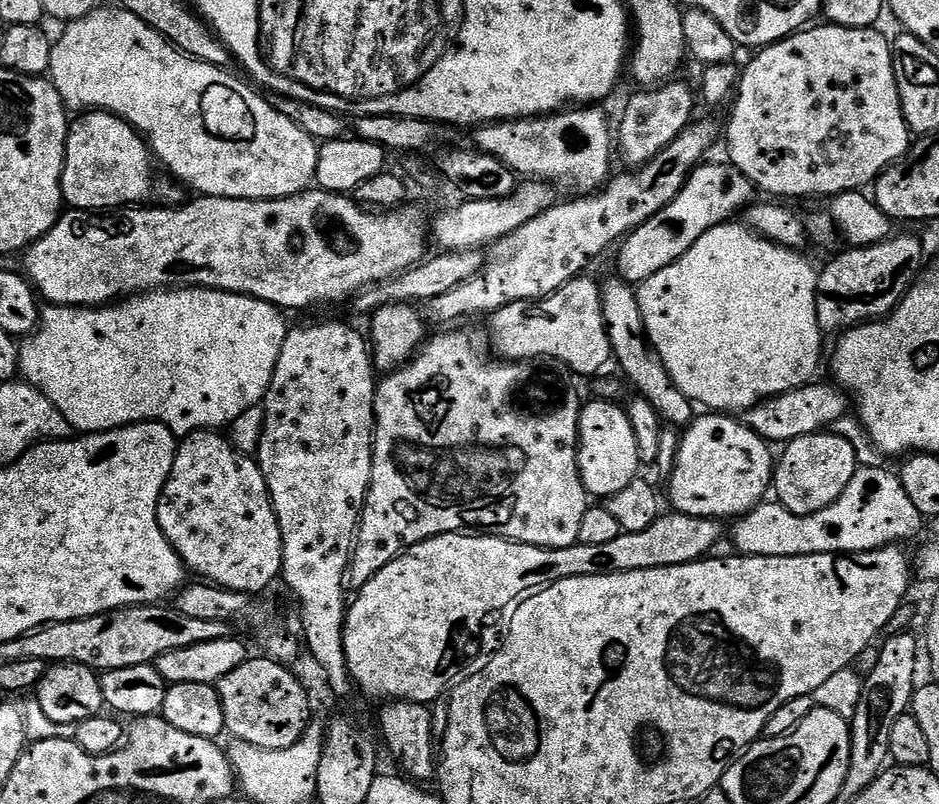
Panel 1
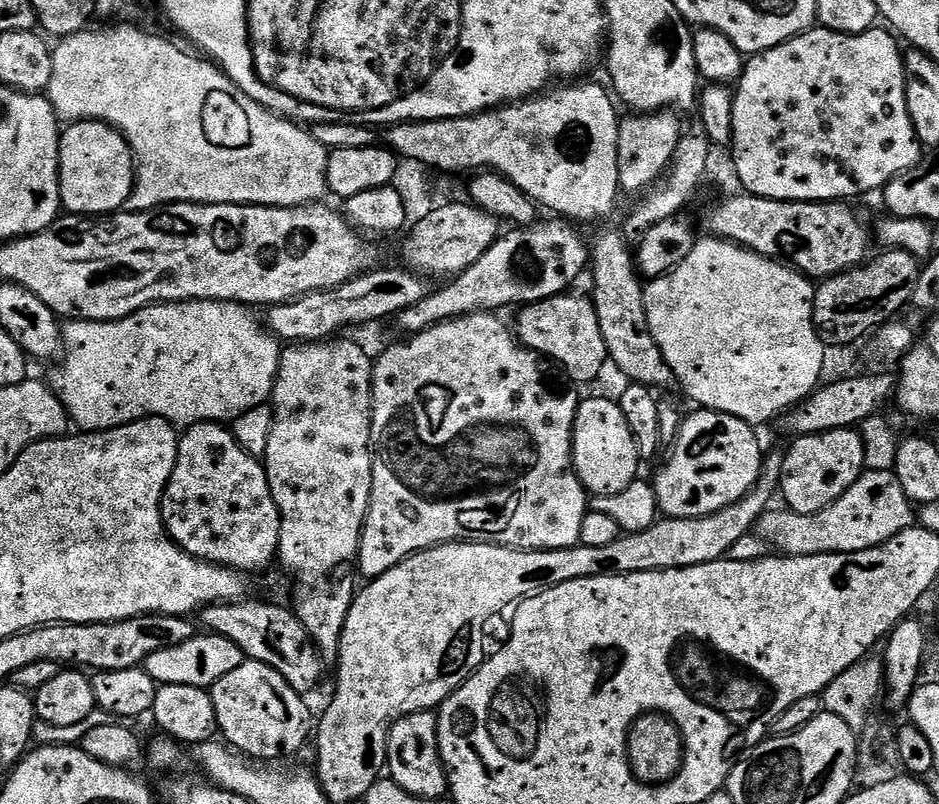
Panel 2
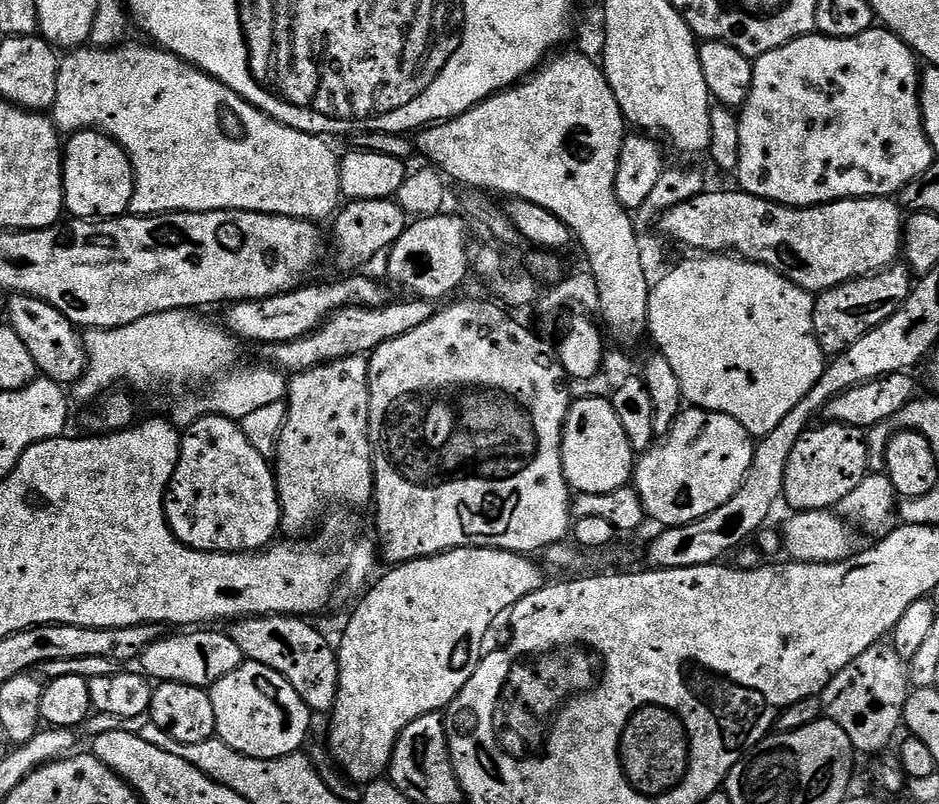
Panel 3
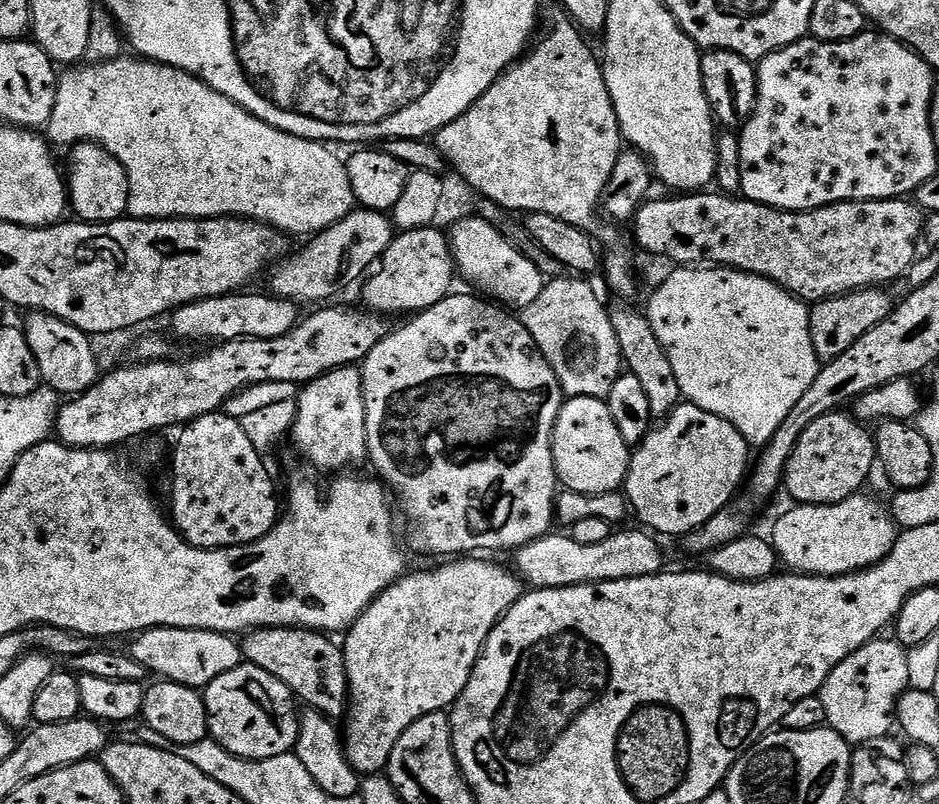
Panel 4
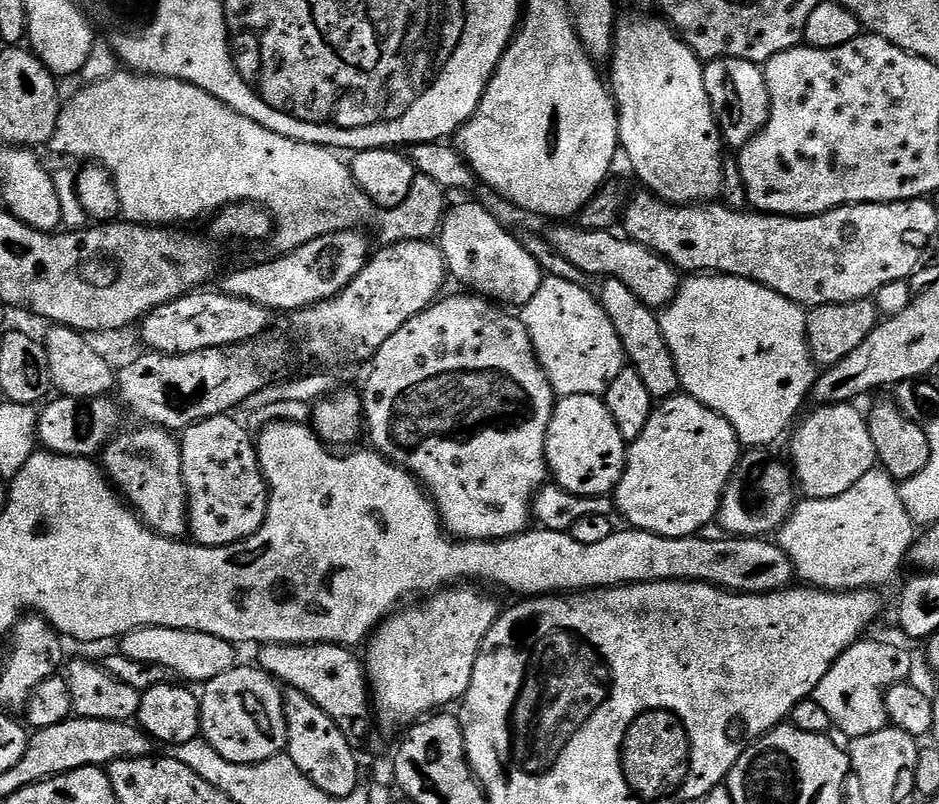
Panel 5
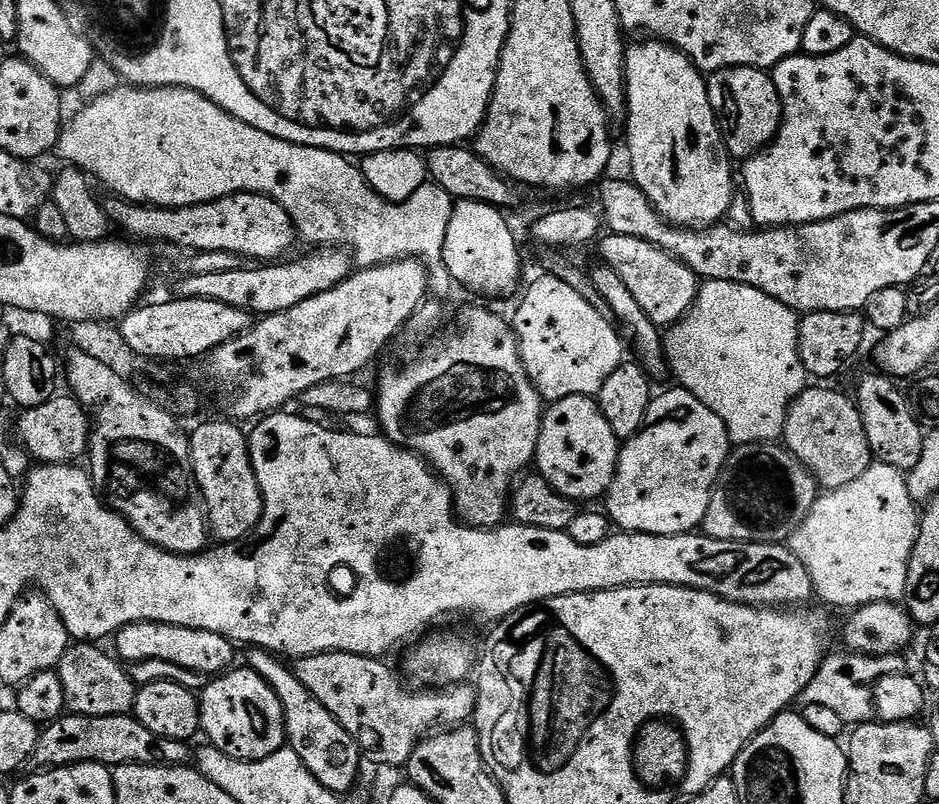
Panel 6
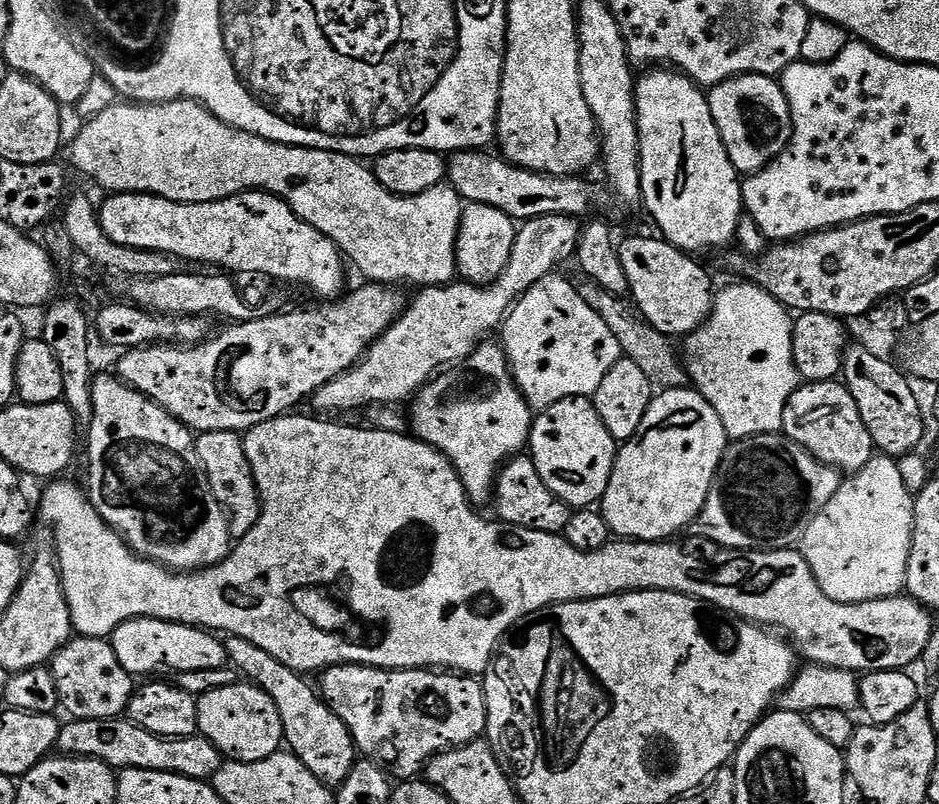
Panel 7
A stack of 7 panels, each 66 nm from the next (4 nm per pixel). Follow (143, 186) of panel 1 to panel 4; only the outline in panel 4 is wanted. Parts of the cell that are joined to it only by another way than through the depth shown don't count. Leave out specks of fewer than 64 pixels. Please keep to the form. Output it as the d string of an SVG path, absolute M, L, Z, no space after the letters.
M78 144L71 149L72 165L66 168L66 187L71 211L76 211L81 221L90 224L109 224L112 220L119 220L128 211L128 183L126 170L122 170L122 162L118 162L105 150L101 144Z

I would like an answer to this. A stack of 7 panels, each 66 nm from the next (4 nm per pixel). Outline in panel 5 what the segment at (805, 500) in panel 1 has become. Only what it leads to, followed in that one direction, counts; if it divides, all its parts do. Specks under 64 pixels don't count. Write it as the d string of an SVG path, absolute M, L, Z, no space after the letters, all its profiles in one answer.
M852 402L822 404L813 407L813 412L808 417L805 415L795 425L791 433L790 467L799 491L807 499L838 498L840 494L850 490L864 474L877 467L874 438L870 438L865 413L859 412L856 407Z

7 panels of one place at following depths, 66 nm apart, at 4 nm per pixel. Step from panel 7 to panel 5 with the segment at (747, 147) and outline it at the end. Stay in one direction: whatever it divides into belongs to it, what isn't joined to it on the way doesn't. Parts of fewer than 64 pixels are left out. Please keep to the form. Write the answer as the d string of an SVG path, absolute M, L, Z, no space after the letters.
M738 58L709 60L704 64L704 81L723 143L733 150L743 148L766 126L770 114L770 94L763 67Z

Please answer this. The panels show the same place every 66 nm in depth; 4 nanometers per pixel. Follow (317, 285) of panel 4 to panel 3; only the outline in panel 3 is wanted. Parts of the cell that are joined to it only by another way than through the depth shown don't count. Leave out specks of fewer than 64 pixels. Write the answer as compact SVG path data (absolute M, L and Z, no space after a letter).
M395 199L390 200L348 200L335 213L336 225L332 236L336 239L336 268L340 274L356 274L363 264L368 264L376 255L387 253L398 238L408 229L410 217L404 207Z

